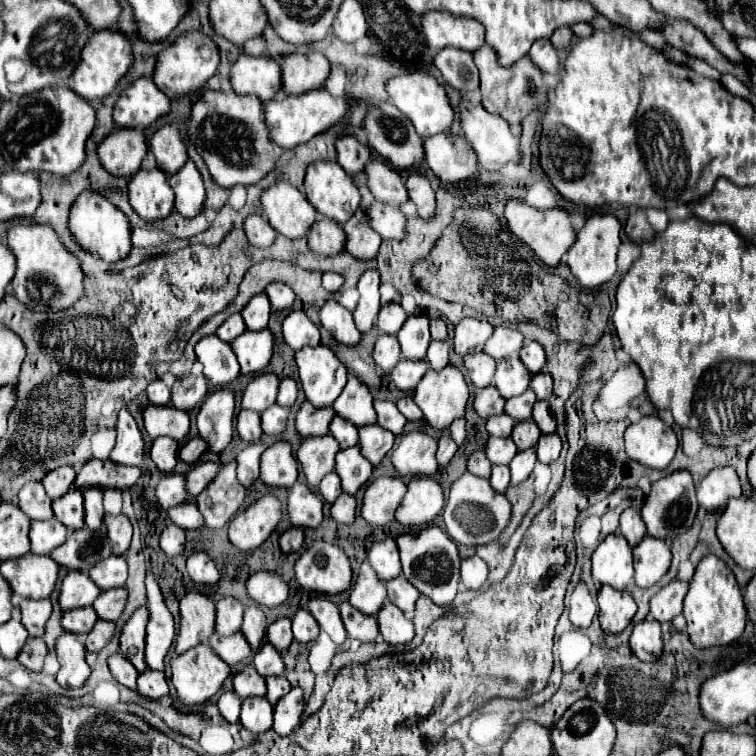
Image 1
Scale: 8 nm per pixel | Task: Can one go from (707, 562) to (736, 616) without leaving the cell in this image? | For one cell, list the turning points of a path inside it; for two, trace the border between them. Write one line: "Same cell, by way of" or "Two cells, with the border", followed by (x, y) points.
Same cell, by way of (739, 614)

